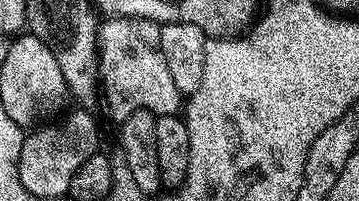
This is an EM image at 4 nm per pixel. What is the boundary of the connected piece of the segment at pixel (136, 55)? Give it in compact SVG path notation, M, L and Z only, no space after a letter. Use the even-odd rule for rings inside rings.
M106 18L99 25L100 92L115 123L122 123L137 110L147 110L155 116L179 113L184 96L168 72L168 64L164 64L164 56L160 52L161 31L158 23L139 18Z

